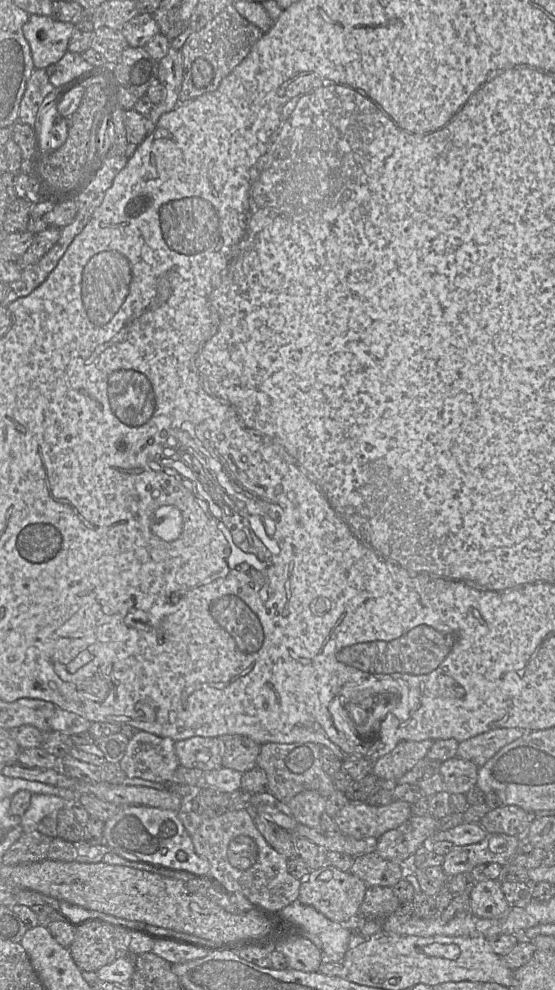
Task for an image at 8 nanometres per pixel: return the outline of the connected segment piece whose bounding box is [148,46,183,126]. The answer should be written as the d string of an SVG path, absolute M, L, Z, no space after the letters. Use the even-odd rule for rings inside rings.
M170 49L158 65L158 81L165 87L164 100L153 105L149 120L156 126L162 114L170 112L179 104L179 93L183 81L183 55L179 49Z

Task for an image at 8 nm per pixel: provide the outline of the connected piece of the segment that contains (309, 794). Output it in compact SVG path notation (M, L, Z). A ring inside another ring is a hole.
M305 790L295 795L287 804L298 824L319 828L321 815L326 808L326 798L316 791Z

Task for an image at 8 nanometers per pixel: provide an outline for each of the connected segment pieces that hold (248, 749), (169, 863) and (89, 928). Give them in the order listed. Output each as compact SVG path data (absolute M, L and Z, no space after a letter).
M224 735L220 738L223 768L244 772L257 766L261 745L243 735Z
M147 806L121 807L117 814L105 821L103 844L130 861L180 870L190 875L208 877L210 864L199 856L178 812Z
M100 919L76 926L74 940L68 948L81 971L96 972L118 958L115 928L116 925Z

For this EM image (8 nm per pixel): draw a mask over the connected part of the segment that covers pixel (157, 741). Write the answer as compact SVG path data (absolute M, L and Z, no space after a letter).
M140 730L129 740L120 767L128 778L167 784L180 766L175 743L169 737Z

